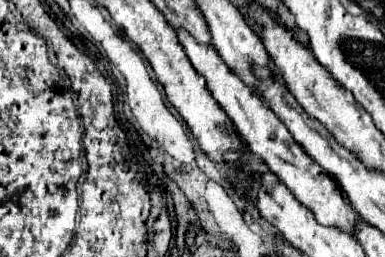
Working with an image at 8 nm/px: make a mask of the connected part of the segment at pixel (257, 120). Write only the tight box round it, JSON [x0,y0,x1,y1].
[177,28,359,232]

